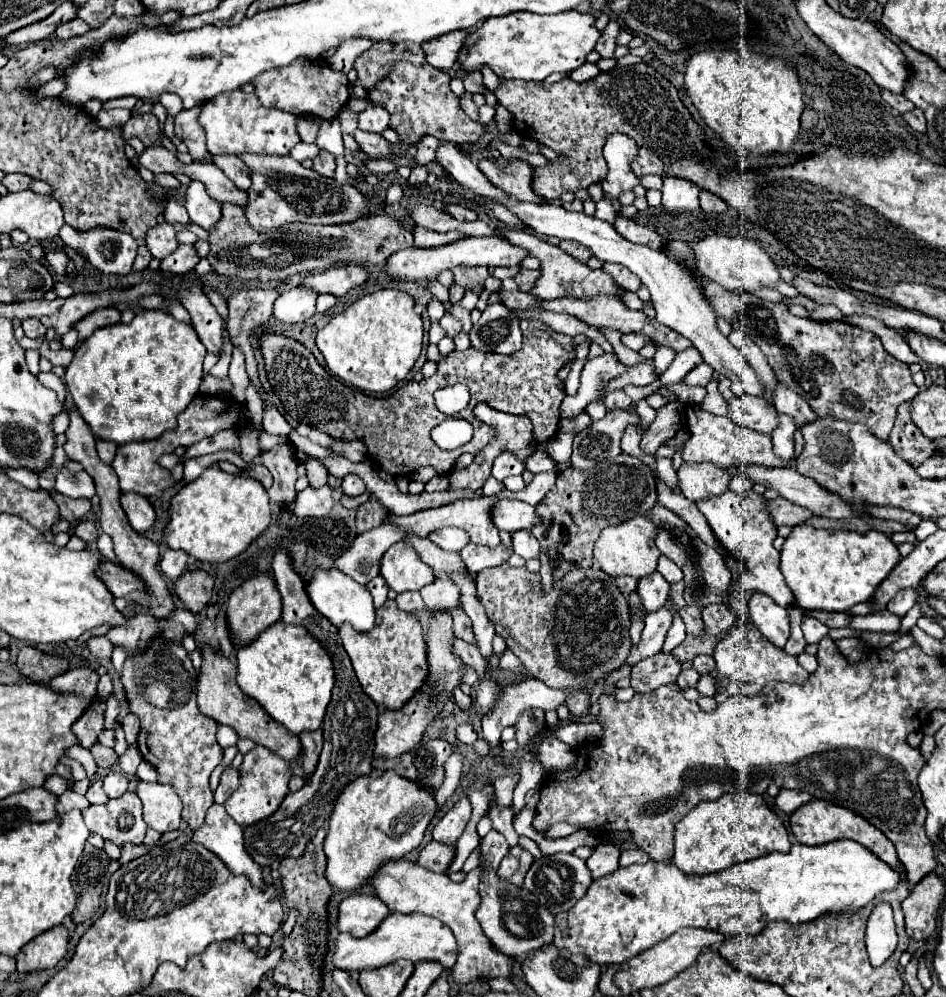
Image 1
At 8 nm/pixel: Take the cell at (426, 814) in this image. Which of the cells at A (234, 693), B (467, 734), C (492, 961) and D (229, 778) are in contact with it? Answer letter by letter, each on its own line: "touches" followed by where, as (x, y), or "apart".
A: apart
B: apart
C: touches (382, 866)
D: apart

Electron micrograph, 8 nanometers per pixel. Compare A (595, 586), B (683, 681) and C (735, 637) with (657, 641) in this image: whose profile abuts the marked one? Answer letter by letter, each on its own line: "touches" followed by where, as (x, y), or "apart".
A: touches (629, 654)
B: apart
C: apart

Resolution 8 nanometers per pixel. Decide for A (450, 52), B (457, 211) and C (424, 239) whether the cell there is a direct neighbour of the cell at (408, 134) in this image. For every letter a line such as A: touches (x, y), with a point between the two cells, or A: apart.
A: touches (436, 67)
B: apart
C: apart

